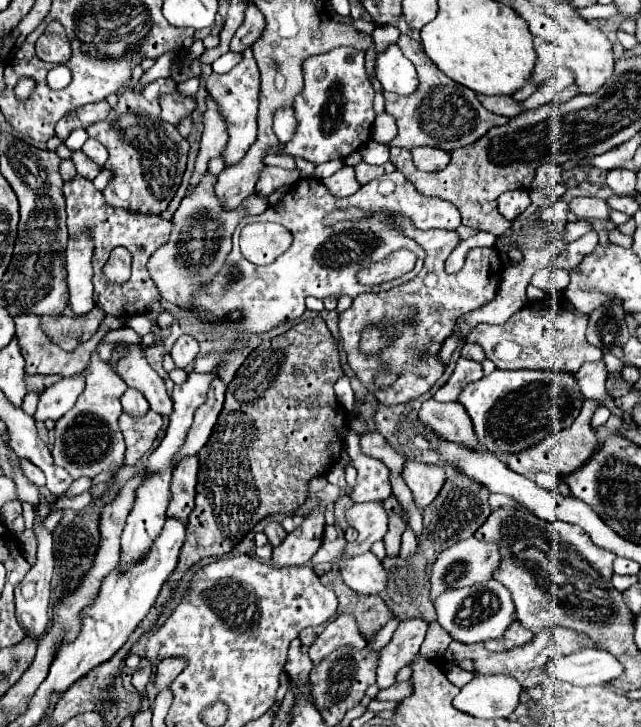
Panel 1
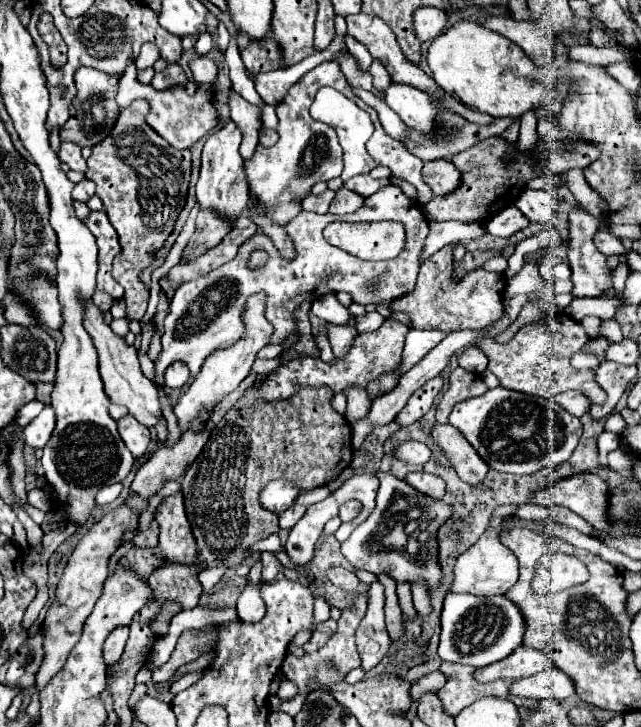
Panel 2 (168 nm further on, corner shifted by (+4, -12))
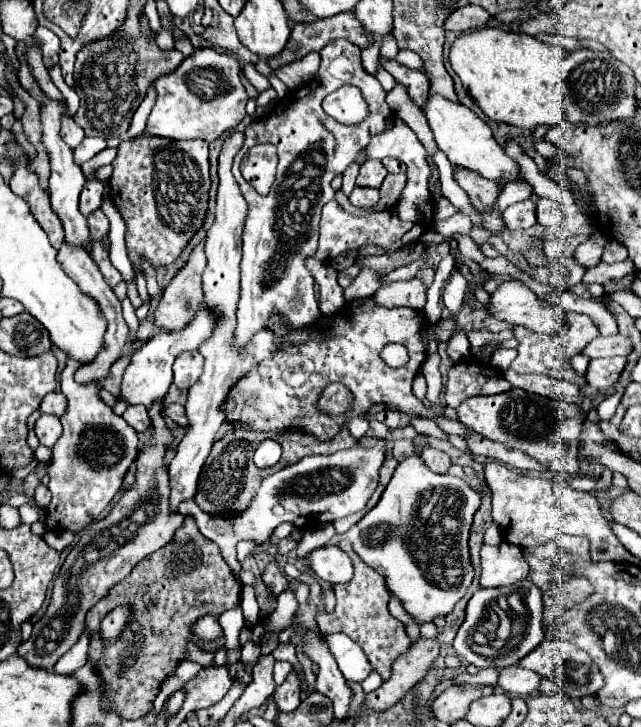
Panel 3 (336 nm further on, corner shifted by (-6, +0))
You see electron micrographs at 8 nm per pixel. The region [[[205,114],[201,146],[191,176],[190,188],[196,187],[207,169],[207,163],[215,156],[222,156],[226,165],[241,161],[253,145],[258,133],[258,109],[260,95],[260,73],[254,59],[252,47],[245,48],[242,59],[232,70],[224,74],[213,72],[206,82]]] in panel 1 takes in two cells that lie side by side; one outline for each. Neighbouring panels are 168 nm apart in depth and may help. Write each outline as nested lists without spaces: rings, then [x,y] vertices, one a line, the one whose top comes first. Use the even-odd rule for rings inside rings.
[[[252,47],[245,48],[242,59],[232,70],[224,74],[213,72],[206,82],[207,93],[213,96],[226,120],[228,144],[222,152],[226,165],[241,161],[243,155],[253,145],[258,133],[258,109],[260,95],[260,73],[254,59]]]
[[[211,94],[205,96],[205,114],[203,114],[203,134],[201,136],[201,146],[194,167],[193,176],[191,176],[190,188],[196,187],[201,181],[203,173],[207,169],[207,163],[215,156],[222,156],[225,147],[228,144],[228,133],[226,120],[220,108]]]

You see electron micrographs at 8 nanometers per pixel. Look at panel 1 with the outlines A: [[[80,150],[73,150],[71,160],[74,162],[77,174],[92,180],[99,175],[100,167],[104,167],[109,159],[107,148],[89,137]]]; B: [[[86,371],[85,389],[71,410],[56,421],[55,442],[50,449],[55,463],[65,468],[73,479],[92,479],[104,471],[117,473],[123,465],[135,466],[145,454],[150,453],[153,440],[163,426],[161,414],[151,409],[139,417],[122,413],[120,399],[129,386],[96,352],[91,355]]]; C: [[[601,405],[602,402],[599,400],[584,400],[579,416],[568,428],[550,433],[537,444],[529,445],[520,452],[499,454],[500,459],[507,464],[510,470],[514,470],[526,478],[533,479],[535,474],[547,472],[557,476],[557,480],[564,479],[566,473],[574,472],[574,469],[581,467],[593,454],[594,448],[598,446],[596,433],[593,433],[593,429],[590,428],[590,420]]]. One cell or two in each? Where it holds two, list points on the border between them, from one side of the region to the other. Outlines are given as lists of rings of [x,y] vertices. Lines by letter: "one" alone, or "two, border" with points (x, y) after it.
A: two, border (80, 150), (89, 158), (99, 167)
B: two, border (122, 413), (117, 419), (119, 431), (124, 441), (122, 465)
C: one

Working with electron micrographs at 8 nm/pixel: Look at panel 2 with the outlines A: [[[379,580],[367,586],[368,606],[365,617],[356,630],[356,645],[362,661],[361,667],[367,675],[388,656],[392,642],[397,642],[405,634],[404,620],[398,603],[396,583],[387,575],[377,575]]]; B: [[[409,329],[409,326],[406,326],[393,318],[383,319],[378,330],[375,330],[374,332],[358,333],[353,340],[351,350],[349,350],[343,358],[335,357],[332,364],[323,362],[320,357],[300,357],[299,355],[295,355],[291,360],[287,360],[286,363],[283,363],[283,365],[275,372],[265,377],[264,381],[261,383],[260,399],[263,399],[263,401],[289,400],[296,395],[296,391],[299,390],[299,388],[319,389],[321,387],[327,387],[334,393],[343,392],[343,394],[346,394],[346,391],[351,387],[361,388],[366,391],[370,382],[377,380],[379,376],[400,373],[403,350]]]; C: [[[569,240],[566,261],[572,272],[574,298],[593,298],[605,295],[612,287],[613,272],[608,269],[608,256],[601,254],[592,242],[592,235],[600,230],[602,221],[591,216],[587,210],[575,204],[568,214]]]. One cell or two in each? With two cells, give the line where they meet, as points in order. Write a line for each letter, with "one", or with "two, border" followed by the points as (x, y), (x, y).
A: two, border (378, 580), (383, 587), (385, 630), (392, 641)
B: one
C: one

